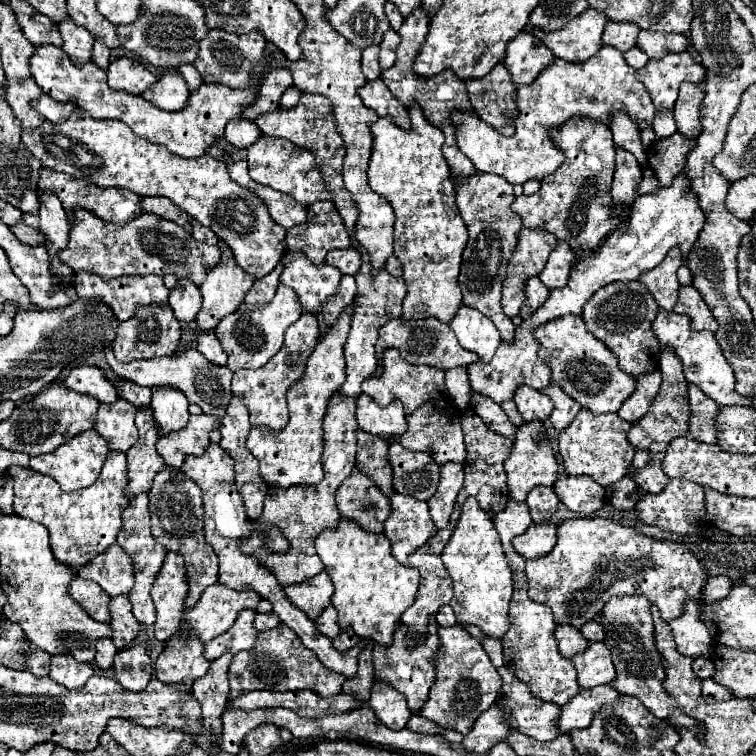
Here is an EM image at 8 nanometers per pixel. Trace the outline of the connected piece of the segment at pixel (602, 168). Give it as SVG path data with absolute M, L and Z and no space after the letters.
M573 118L551 132L551 138L565 152L565 162L541 180L541 190L531 196L517 196L513 210L527 228L545 228L573 250L597 248L609 232L619 226L611 206L611 182L615 170L615 144L609 126L589 118Z

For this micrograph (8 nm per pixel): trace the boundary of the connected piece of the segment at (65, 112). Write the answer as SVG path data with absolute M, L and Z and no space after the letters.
M41 94L35 100L35 104L31 104L31 108L35 112L39 112L45 120L55 122L55 124L67 120L67 116L73 112L73 104L71 102L69 104L59 104L57 100L51 100L51 96L47 96L47 94Z

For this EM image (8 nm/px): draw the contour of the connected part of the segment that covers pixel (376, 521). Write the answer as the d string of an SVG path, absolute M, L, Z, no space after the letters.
M353 468L353 472L337 488L335 496L341 518L349 518L361 524L367 532L383 532L383 522L389 516L391 502L379 492L379 486L373 480Z

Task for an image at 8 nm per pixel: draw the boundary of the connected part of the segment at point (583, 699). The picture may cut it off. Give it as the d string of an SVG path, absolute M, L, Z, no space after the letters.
M611 684L581 688L579 696L571 698L565 706L561 706L559 732L567 734L575 728L587 728L603 704L613 704L619 698L621 694Z

